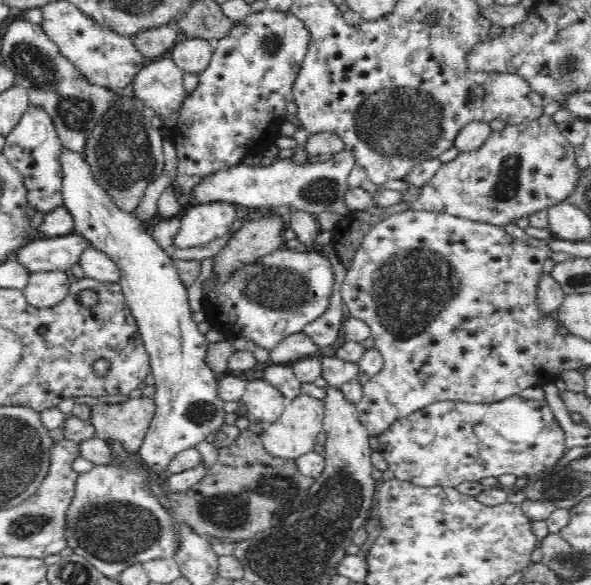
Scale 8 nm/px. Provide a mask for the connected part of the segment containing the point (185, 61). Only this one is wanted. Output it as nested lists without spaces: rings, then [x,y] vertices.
[[[181,36],[168,56],[185,73],[200,74],[209,67],[212,55],[207,40]]]

